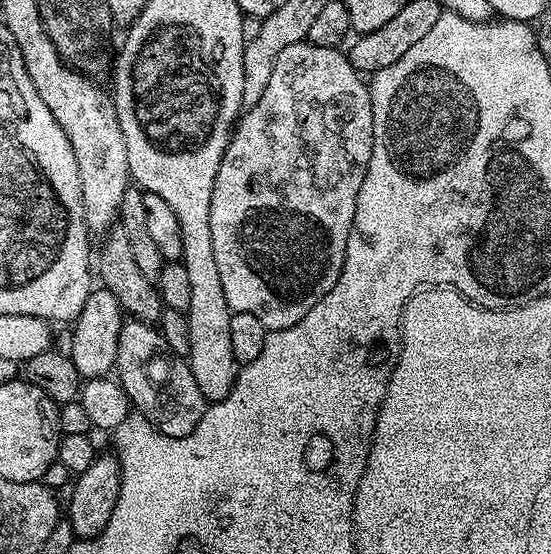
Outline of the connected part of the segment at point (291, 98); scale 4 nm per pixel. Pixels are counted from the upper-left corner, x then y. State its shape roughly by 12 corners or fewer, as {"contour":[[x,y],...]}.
{"contour":[[283,49],[211,189],[230,311],[339,281],[373,148],[344,50]]}

